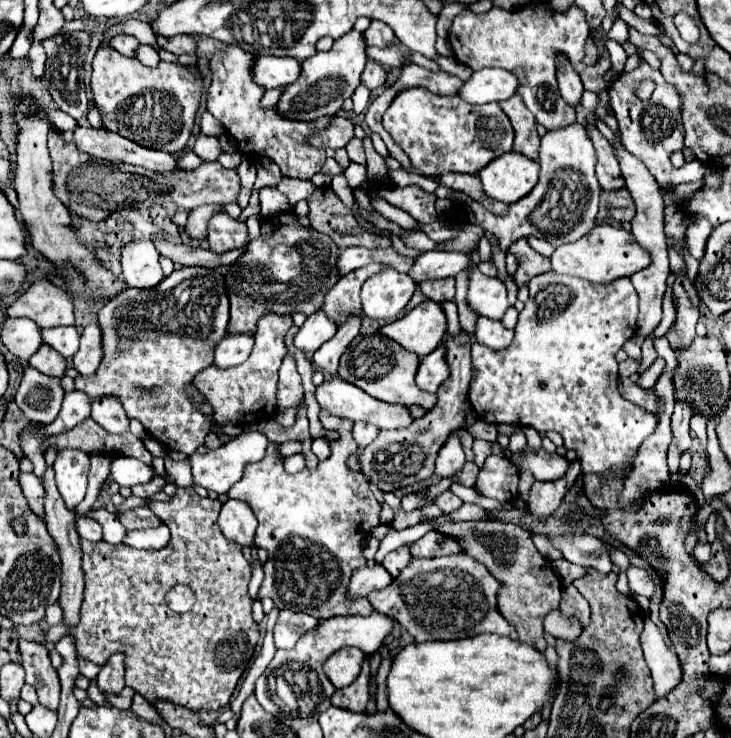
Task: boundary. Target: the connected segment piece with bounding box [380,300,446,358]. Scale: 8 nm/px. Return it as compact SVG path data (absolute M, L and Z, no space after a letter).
M424 300L404 318L382 326L380 332L424 358L442 342L446 334L446 316L440 304Z

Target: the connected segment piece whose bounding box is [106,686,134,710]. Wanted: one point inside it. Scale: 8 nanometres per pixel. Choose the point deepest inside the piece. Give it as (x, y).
(122, 700)

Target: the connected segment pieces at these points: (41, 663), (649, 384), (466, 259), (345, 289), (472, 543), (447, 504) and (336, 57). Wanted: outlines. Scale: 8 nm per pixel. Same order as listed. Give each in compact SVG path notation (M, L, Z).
M20 642L22 666L26 670L26 682L38 692L40 704L58 710L60 680L56 668L50 664L48 646L44 642Z
M656 358L654 364L652 364L648 370L642 372L642 376L640 376L640 380L638 380L638 386L644 388L644 390L654 388L654 384L656 384L658 376L662 374L662 370L664 370L664 360L662 360L662 358Z
M444 250L422 252L416 258L416 264L408 272L408 276L414 282L456 276L470 266L470 260L472 260L472 256L464 254L464 252L444 252Z
M368 264L368 266L362 266L362 268L358 268L350 274L342 276L338 286L334 286L330 290L330 294L326 296L322 310L326 310L326 314L330 314L330 318L334 318L340 324L342 316L346 316L346 312L360 308L360 288L362 288L364 280L370 278L370 274L376 274L382 268L386 268L386 266Z
M442 522L436 524L434 530L442 532L444 536L450 536L458 542L458 546L470 554L476 562L484 564L488 572L500 582L498 590L498 610L500 614L516 626L520 640L534 644L540 652L546 650L544 640L544 616L550 610L556 610L560 604L560 592L562 584L560 578L554 574L552 564L540 556L532 542L532 534L518 524L512 522Z
M444 490L444 492L436 498L436 506L440 506L440 510L444 510L446 514L450 514L450 512L454 512L454 510L458 510L458 508L462 506L462 500L460 500L454 492Z
M352 28L346 36L334 42L332 50L316 52L314 56L302 62L302 74L298 82L294 82L292 86L286 86L286 92L278 102L278 112L286 114L286 118L298 118L306 122L320 118L322 114L334 116L342 108L342 102L350 98L354 90L360 86L360 76L364 68L366 68L364 34Z

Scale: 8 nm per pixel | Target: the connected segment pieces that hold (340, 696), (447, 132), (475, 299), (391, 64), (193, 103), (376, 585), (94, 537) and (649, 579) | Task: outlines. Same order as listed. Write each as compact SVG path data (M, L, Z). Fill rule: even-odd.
M370 656L364 658L358 678L350 686L334 692L332 704L342 706L346 710L354 710L354 712L364 712L368 702L368 680L370 680Z
M422 86L400 90L384 112L382 124L424 176L442 172L478 174L488 162L510 152L514 142L512 124L498 104L474 106L458 96L432 94Z
M474 264L468 274L468 294L466 304L478 316L486 316L492 320L502 320L508 300L506 300L506 286L498 278L484 276L478 266Z
M398 38L392 40L390 46L384 48L368 47L367 57L386 68L402 68L406 62L414 62L418 66L424 66L424 68L430 68L430 70L438 70L438 64L434 64L432 60L424 58L422 54L418 52L412 52L410 48L406 48Z
M102 46L96 56L94 56L94 72L92 72L92 98L102 114L102 122L106 130L118 132L146 148L154 150L164 150L170 154L180 152L194 128L194 118L196 110L202 98L202 84L200 80L194 78L194 74L180 64L168 64L160 62L156 68L148 68L140 64L136 58L128 58L118 54L110 46ZM152 90L166 92L172 98L152 98L152 96L142 96ZM140 98L142 108L134 108L132 102ZM152 116L152 124L158 128L158 132L144 132L142 124Z
M382 564L358 568L352 576L352 582L350 582L350 598L366 596L372 590L382 590L390 582L392 582L392 576Z
M78 518L76 520L76 532L80 538L90 540L90 542L102 540L102 526L92 518Z
M631 566L628 568L626 574L632 593L646 597L652 596L656 586L653 581L653 576L648 574L647 569Z

